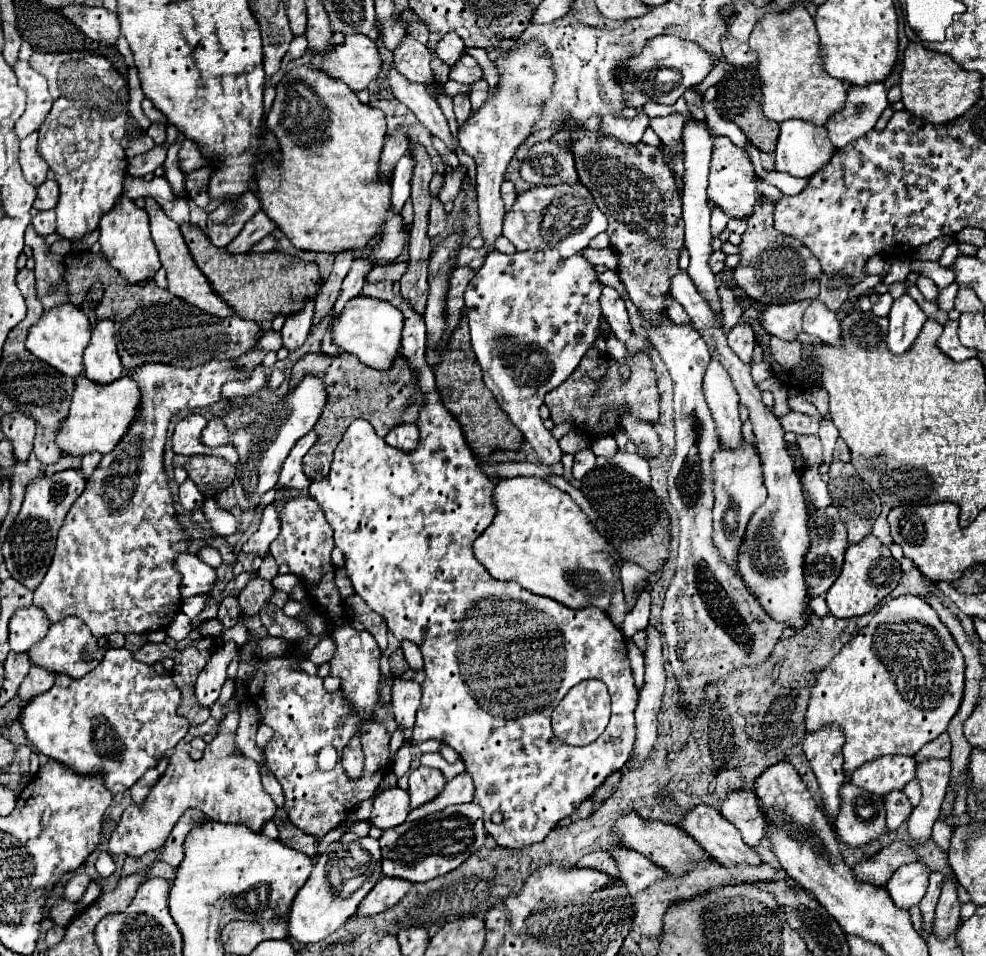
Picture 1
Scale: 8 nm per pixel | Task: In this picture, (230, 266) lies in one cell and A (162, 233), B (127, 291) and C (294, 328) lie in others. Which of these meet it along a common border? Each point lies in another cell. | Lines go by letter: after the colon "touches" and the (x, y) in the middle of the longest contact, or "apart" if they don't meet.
A: touches (203, 273)
B: touches (245, 319)
C: touches (301, 309)

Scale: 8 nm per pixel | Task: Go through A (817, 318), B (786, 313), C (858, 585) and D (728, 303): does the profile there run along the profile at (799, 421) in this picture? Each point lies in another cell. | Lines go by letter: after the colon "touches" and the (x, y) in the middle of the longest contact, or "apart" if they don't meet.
A: apart
B: apart
C: apart
D: apart

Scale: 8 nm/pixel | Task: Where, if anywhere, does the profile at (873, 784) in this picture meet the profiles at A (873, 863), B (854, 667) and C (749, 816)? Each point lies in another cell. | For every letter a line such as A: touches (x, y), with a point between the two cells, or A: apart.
A: apart
B: touches (877, 758)
C: apart

